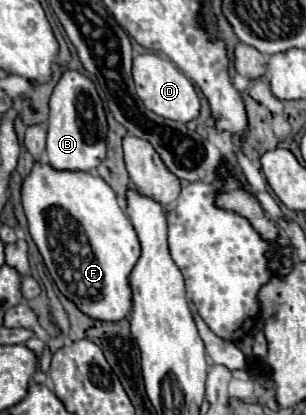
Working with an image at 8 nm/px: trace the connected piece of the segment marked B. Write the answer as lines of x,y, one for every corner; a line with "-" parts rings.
77,71
63,73
51,95
49,133
47,133
47,163
57,171
93,171
105,159
107,119
103,99
93,81

